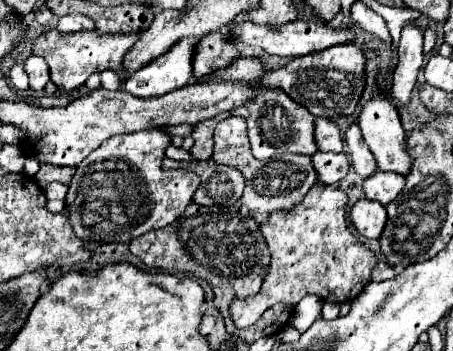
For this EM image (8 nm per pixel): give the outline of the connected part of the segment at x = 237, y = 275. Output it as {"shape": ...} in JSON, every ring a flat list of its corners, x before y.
{"shape":[[194,202,176,222,158,230,150,230,132,240,130,252,142,258,142,262,148,266,158,266,170,272,188,272,204,278,216,294,214,304,222,312,226,326,234,326,230,318,230,304,238,298,250,298,258,294,270,262,268,246,258,230,258,224,250,216,242,216,238,208,208,208]]}

